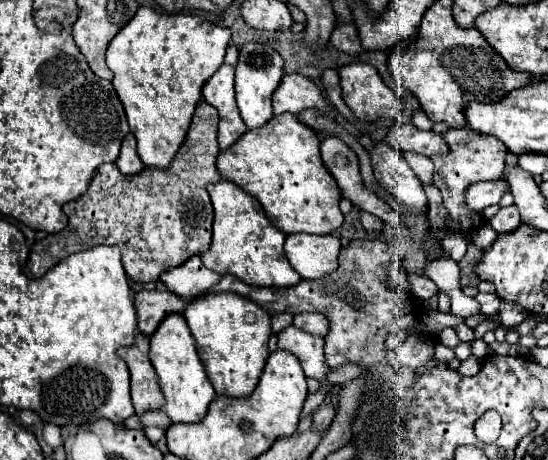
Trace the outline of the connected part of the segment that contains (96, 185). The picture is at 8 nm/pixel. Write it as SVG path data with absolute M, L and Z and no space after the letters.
M201 100L193 114L193 122L187 132L187 138L169 168L145 168L143 172L139 172L135 176L123 176L115 164L101 164L95 170L87 192L81 194L77 200L67 202L63 206L63 212L69 218L67 228L61 230L59 234L49 234L43 240L35 242L35 246L31 248L27 266L25 266L25 274L31 280L37 280L43 274L47 274L57 262L61 262L63 258L67 258L71 254L77 254L85 248L99 246L99 244L113 244L121 250L123 268L131 280L157 282L161 272L183 264L185 260L189 260L195 254L207 252L211 246L213 206L211 206L211 200L209 200L209 194L205 188L207 188L207 184L221 180L221 176L215 168L217 154L219 154L217 110L211 104L207 104L205 100Z

